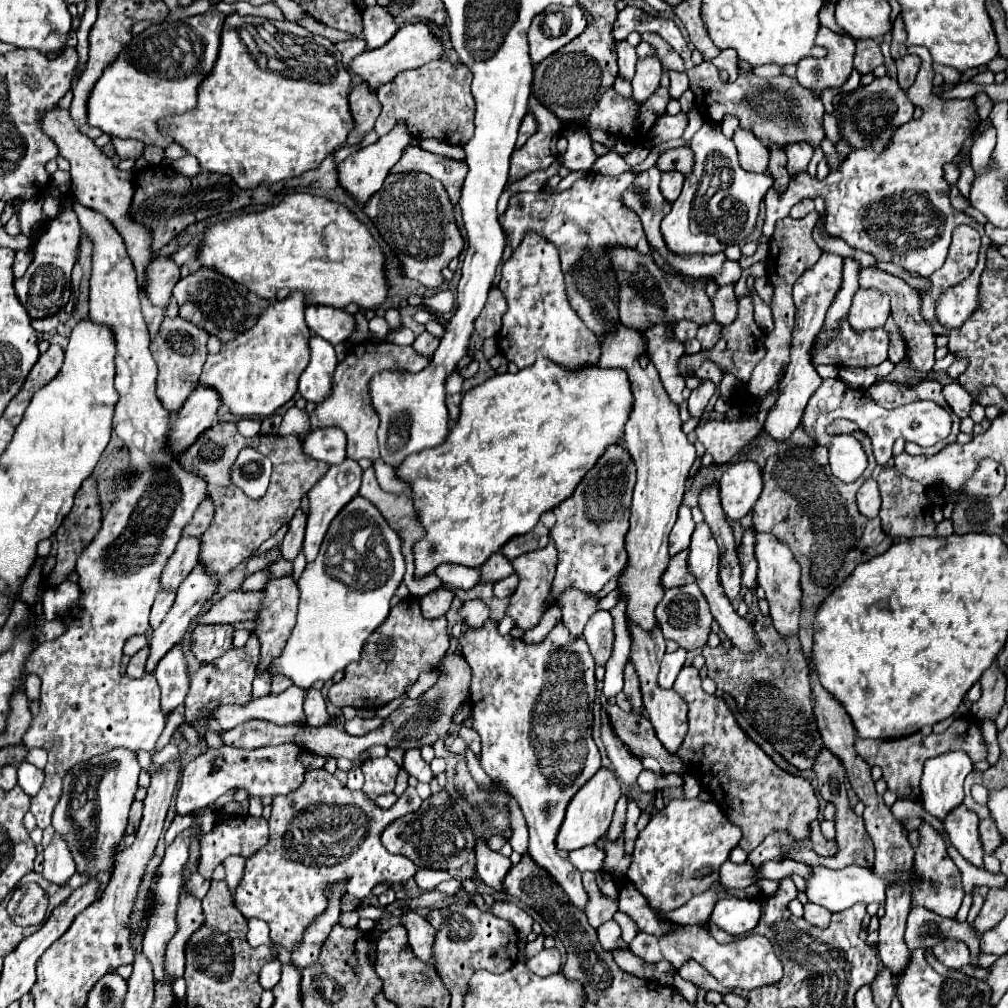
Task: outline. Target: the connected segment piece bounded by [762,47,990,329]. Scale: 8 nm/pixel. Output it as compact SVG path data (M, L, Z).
M908 47L908 53L922 57L922 67L918 71L916 83L908 89L908 99L924 109L922 119L908 121L898 127L890 143L880 153L872 147L854 149L848 159L840 163L836 173L830 173L822 181L812 177L808 171L800 171L798 175L790 177L786 191L776 191L772 187L772 191L766 193L764 199L766 223L762 233L766 237L772 237L776 221L788 217L790 209L804 197L822 197L828 213L830 235L846 241L852 249L868 251L872 255L890 255L892 263L910 273L930 275L938 269L938 265L944 263L952 231L962 223L972 223L972 227L978 229L982 237L977 265L962 283L950 287L936 299L936 321L946 329L960 329L964 321L970 319L978 309L978 278L984 271L990 239L980 223L950 207L950 187L944 179L942 165L958 155L962 143L976 131L980 119L972 99L942 101L932 93L932 57L924 47Z

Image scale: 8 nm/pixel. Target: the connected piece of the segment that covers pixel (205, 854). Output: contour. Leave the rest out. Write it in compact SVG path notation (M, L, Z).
M232 815L222 819L212 827L210 833L202 835L202 857L200 857L200 867L198 873L204 879L212 877L212 871L216 865L220 865L226 857L230 855L242 855L250 857L258 849L262 849L268 841L268 821L264 817L252 817L252 815Z

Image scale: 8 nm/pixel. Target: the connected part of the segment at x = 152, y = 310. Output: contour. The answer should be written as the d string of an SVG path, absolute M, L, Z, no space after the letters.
M140 289L140 299L142 299L142 313L144 313L144 321L148 325L148 331L150 331L150 337L154 337L158 333L158 327L164 319L164 309L160 307L154 307L148 297L144 295L144 291Z

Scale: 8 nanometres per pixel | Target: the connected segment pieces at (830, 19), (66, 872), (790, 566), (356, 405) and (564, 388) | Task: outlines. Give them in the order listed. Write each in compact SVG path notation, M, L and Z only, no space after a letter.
M835 3L832 5L828 5L828 7L824 7L822 11L820 11L820 25L824 25L824 27L828 27L828 29L832 30L835 33L841 35L849 35L845 30L840 28L834 17L835 12Z
M54 833L52 843L44 849L44 877L56 885L66 883L76 871L76 863L70 855L70 847L62 835Z
M756 533L756 545L754 553L758 559L758 585L766 591L766 599L770 603L770 617L774 621L774 627L782 635L798 633L798 619L800 619L800 565L796 563L792 551L782 545L774 535L770 533Z
M368 341L362 343L358 347L354 347L346 359L336 367L334 375L332 375L332 391L330 395L316 405L316 409L310 413L310 423L312 427L340 427L344 429L346 437L348 437L348 457L350 459L378 459L378 443L376 443L376 429L378 429L378 415L370 403L370 395L368 395L368 383L370 377L378 371L384 369L404 369L410 373L422 371L424 367L430 365L430 355L418 355L414 351L414 347L400 347L400 345L392 345L386 341Z
M538 357L534 361L534 365L520 369L516 375L512 373L504 373L504 375L496 375L476 387L472 387L470 391L466 391L466 395L462 397L460 403L460 417L458 417L458 425L454 423L446 441L434 449L426 449L414 455L408 455L396 469L396 477L404 483L410 485L412 489L412 501L414 501L414 509L420 517L420 523L426 531L426 535L412 547L414 553L414 563L416 563L416 573L414 577L424 577L436 571L438 565L442 563L458 563L458 565L466 565L466 567L480 567L492 553L500 551L500 547L510 541L516 535L524 535L528 531L534 529L534 525L538 523L540 515L558 507L558 503L562 503L566 497L570 497L576 489L576 485L580 483L580 479L586 475L588 469L594 467L594 463L598 461L598 457L606 451L608 445L618 443L624 435L624 423L630 415L630 407L632 407L632 395L630 395L630 383L628 383L628 375L622 369L600 369L600 367L586 367L582 371L566 371L564 367L552 363L550 359Z

